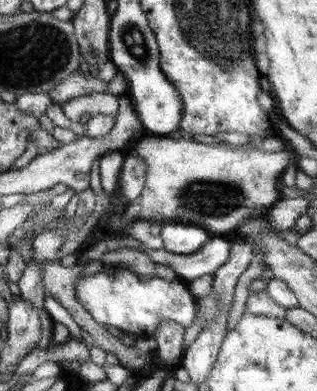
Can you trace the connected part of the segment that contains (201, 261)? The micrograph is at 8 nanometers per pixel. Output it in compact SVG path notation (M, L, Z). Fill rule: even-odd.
M211 236L192 254L174 254L166 249L152 250L146 247L146 254L158 264L172 269L178 279L191 282L207 274L216 273L230 258L230 243L224 236Z

